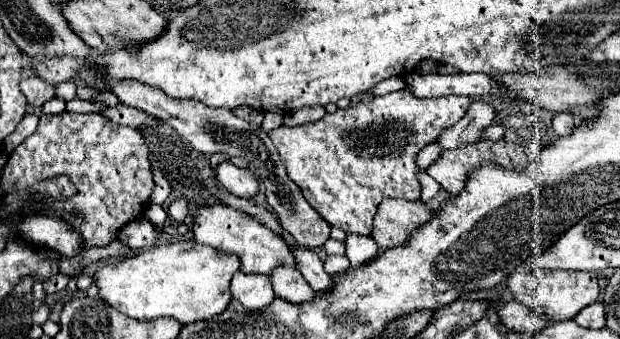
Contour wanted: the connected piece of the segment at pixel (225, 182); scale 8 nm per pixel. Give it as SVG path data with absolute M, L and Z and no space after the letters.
M222 162L216 168L216 178L228 192L238 198L254 198L260 190L260 184L254 174L250 170L236 168L232 162Z

